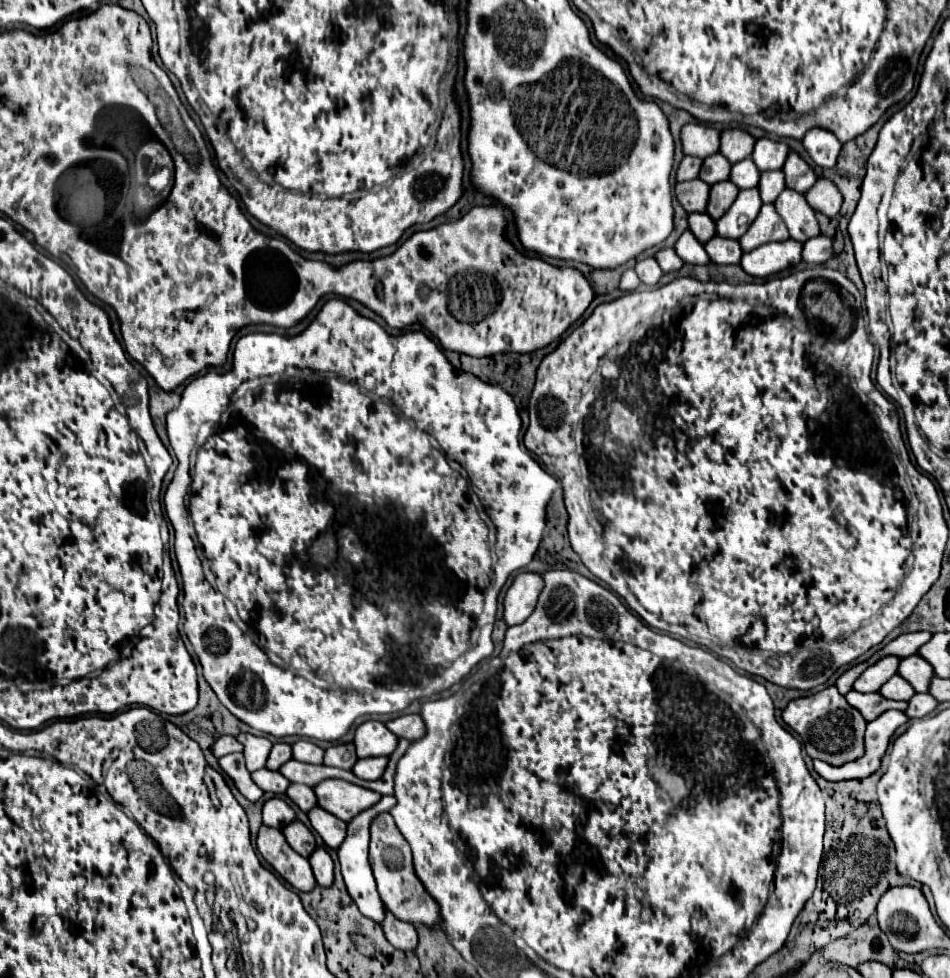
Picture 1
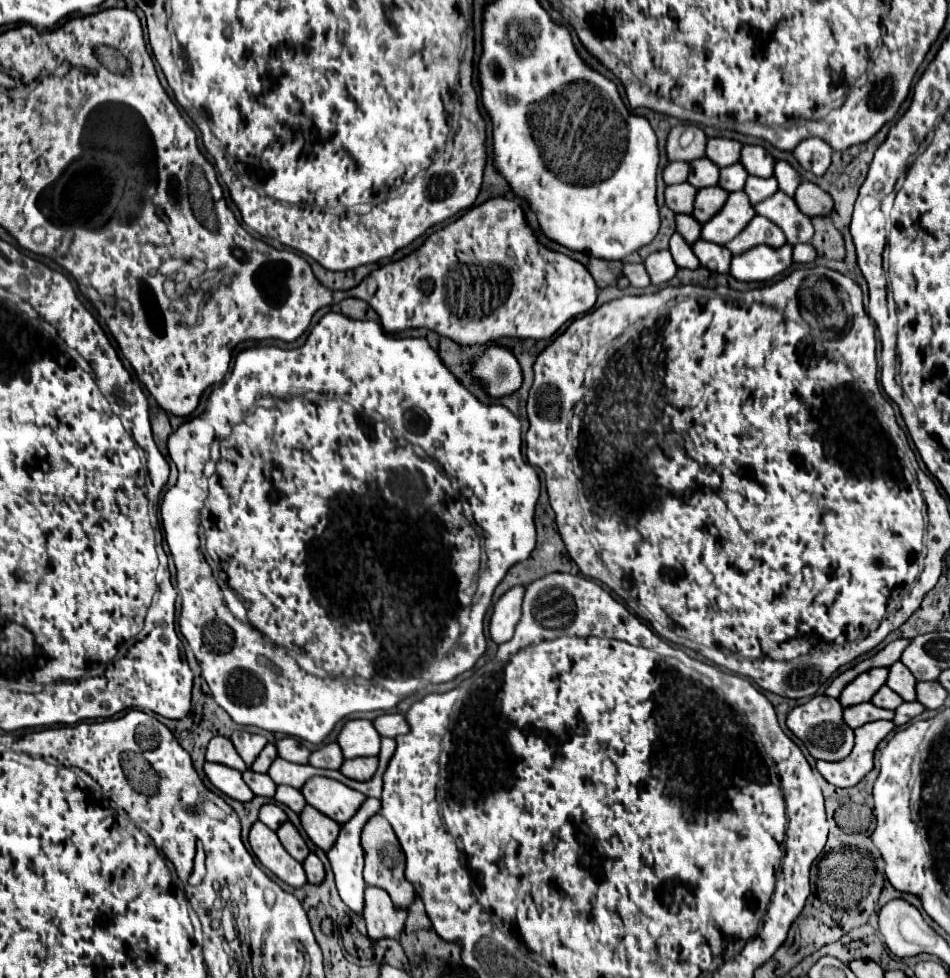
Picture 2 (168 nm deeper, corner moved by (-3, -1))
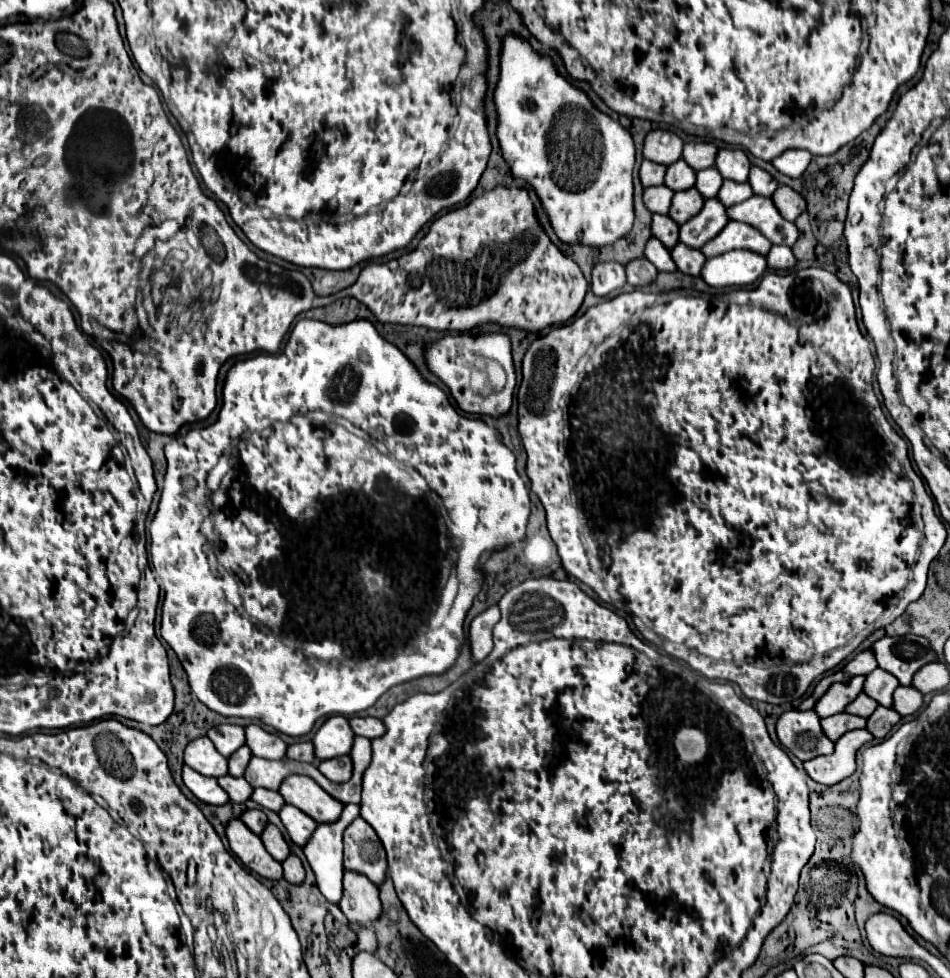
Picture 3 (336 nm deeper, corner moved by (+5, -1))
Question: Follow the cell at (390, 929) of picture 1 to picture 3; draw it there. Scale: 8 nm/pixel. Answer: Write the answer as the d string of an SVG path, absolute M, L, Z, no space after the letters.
M344 871L344 893L338 907L350 923L370 925L380 917L382 911L378 887L362 873Z

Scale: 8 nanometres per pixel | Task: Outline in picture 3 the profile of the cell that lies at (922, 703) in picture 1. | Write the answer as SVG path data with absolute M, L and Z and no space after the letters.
M878 707L872 715L870 715L870 719L868 719L868 723L866 723L866 729L876 737L876 739L882 739L882 737L886 737L888 733L890 733L890 729L900 721L902 717L896 713L896 711L892 711L890 707Z

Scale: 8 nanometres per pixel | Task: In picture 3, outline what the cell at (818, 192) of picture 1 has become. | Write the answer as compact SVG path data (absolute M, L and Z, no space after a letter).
M780 185L780 187L776 189L776 193L772 195L772 201L774 201L776 209L780 211L780 215L782 215L786 221L796 221L796 217L806 211L806 201L804 201L804 197L800 197L800 193L792 191L792 189L786 187L786 185Z

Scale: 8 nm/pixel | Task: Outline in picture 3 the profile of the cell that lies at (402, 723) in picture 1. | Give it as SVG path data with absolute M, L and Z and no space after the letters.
M350 717L350 727L354 735L368 737L368 739L376 739L384 735L384 725L376 717Z

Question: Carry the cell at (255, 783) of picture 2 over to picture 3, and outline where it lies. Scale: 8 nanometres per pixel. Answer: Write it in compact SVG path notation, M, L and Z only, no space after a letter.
M224 775L224 777L218 777L218 785L228 793L232 803L244 803L244 801L250 799L252 787L248 785L248 781L244 777L236 779L236 777Z

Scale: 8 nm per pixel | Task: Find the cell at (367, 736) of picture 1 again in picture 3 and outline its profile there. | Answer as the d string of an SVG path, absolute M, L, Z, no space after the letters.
M342 715L328 717L312 737L312 745L318 761L348 755L352 749L352 741L354 741L354 733L348 725L348 719Z

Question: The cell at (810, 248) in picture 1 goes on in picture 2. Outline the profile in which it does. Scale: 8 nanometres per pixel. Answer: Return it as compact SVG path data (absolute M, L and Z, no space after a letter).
M810 243L796 245L796 247L794 247L794 261L796 261L796 263L804 263L804 265L806 265L806 263L814 263L816 257L818 257L818 253L816 253L816 249L812 249Z

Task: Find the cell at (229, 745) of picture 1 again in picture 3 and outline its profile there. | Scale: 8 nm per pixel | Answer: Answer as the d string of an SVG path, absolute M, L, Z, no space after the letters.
M208 737L194 739L184 749L184 763L206 777L222 777L228 773L228 761L222 757Z

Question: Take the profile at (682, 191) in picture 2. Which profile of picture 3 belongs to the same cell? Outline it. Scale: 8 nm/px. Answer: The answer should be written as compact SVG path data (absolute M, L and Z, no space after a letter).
M658 185L658 187L648 187L648 189L644 189L642 199L644 199L644 205L648 207L650 213L668 215L672 195L674 195L672 189L668 189L666 185Z

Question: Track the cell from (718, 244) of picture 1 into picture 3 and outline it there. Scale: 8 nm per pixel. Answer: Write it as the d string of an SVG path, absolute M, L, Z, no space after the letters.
M678 243L670 253L672 253L672 261L676 261L678 271L682 271L686 275L700 275L700 269L706 261L702 251Z

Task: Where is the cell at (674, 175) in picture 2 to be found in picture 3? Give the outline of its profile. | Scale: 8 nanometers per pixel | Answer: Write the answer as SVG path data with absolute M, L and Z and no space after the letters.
M644 159L642 165L640 165L640 173L638 173L640 183L662 183L664 171L666 171L664 165L656 165L656 163Z

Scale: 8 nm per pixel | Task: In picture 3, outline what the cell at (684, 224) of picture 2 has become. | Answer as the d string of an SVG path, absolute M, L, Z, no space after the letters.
M652 215L652 235L672 249L678 243L678 225L668 215Z

